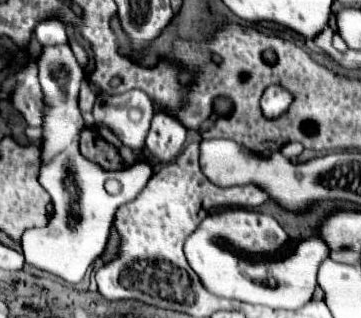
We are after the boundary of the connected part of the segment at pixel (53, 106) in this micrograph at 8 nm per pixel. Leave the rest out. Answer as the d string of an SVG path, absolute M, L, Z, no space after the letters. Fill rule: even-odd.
M68 44L44 46L40 56L36 58L36 64L46 102L40 184L52 198L54 216L50 218L48 226L24 232L22 250L30 266L50 272L66 280L68 284L78 284L82 282L90 264L104 252L116 210L122 204L132 202L142 192L142 188L152 176L152 166L136 164L128 170L108 172L96 166L94 162L88 162L78 150L78 134L84 128L84 120L78 108L78 90L84 70L80 68ZM68 174L74 176L74 186L80 190L78 200L72 200L70 190L64 184ZM72 220L76 220L76 224L70 224Z

